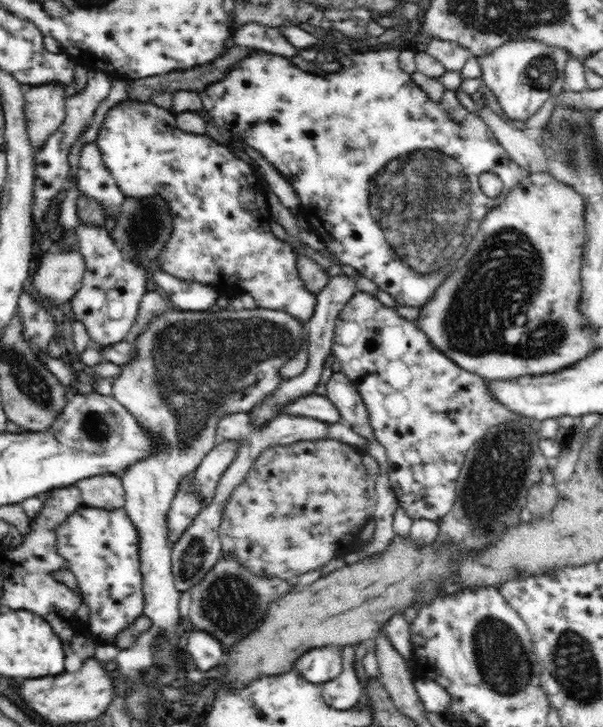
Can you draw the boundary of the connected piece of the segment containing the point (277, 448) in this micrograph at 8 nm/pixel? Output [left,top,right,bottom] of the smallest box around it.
[219,439,377,580]

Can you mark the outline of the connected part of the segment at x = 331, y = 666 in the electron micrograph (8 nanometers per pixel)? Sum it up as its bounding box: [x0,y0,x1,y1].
[292,646,342,685]

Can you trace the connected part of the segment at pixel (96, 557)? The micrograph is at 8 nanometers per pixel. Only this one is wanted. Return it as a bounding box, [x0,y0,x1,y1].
[57,508,143,642]

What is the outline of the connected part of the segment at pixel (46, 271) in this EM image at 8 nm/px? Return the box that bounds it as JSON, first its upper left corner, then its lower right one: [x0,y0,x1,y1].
[33,250,86,306]

